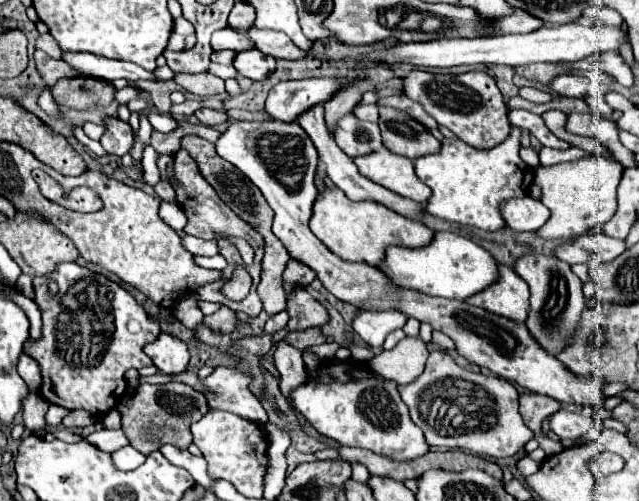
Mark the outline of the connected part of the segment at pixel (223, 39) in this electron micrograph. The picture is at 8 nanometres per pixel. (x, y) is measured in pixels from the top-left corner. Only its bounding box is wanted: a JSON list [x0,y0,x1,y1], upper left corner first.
[210,28,252,52]

